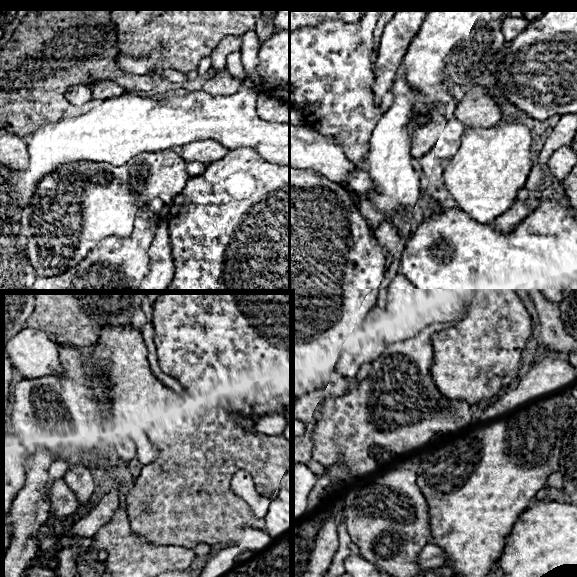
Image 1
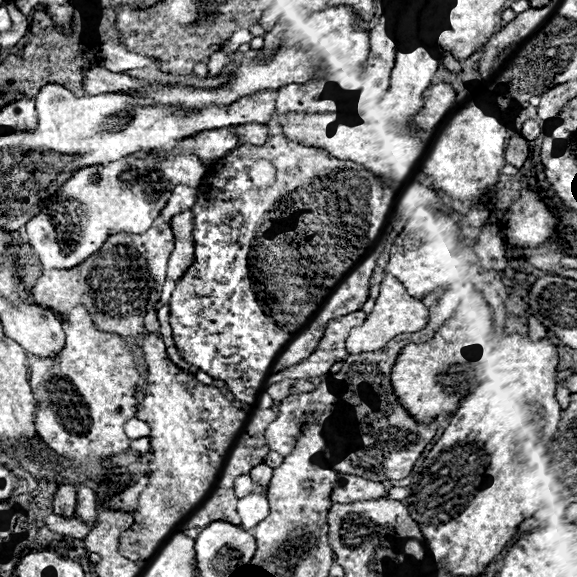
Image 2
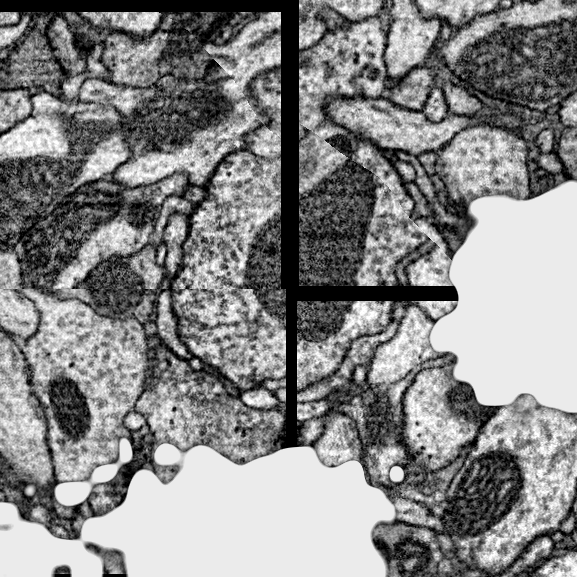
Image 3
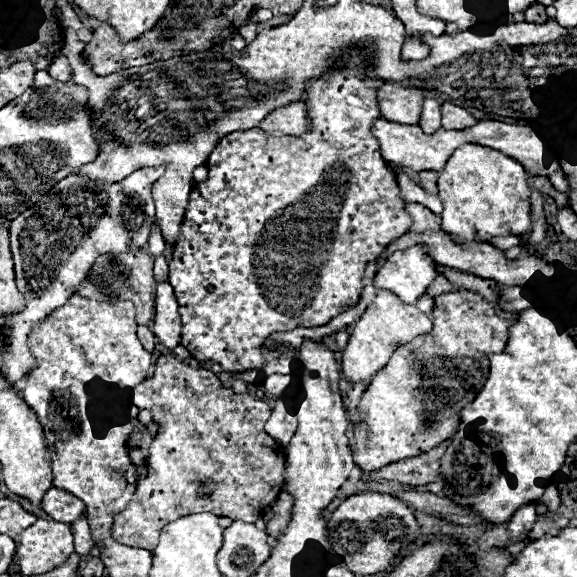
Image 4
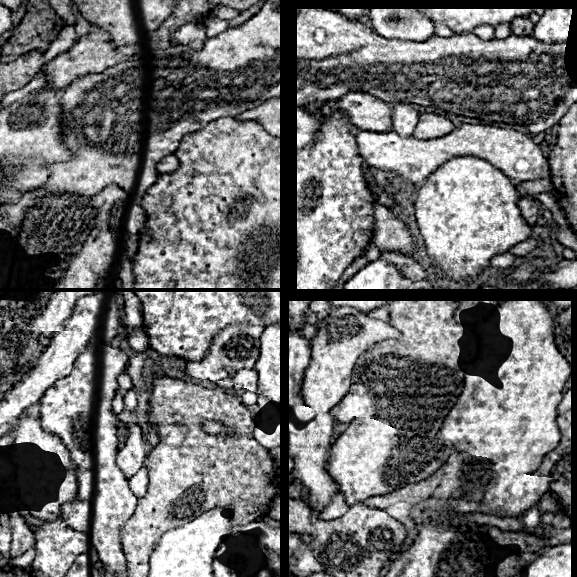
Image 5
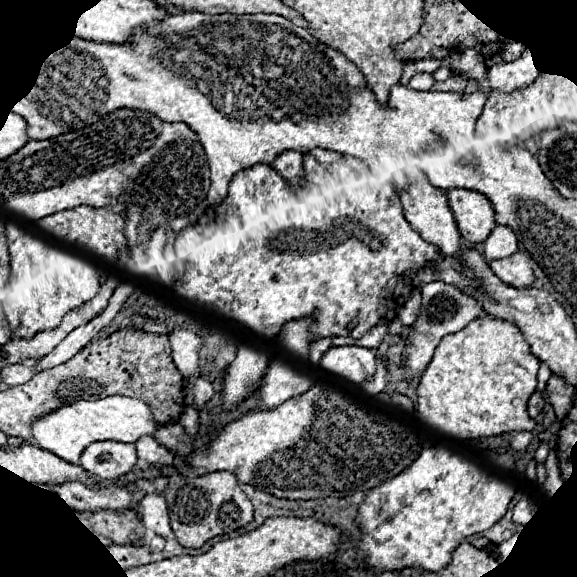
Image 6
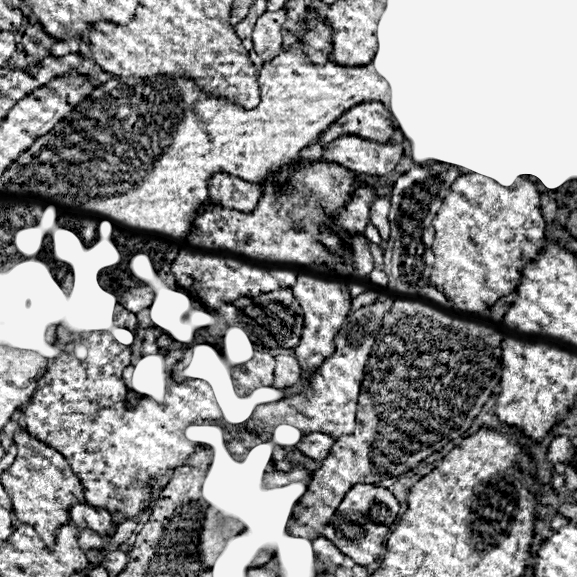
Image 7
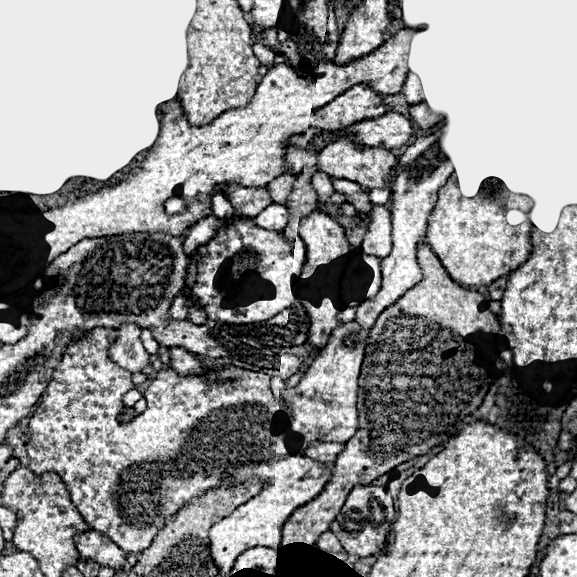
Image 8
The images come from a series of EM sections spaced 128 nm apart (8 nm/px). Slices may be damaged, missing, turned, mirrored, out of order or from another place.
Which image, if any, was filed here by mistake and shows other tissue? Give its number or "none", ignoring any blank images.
none

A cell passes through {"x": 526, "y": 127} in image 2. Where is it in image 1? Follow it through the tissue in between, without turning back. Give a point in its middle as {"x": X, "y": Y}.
{"x": 561, "y": 164}

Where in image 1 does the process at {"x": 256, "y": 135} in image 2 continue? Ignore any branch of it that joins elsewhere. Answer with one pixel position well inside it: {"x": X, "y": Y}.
{"x": 207, "y": 152}

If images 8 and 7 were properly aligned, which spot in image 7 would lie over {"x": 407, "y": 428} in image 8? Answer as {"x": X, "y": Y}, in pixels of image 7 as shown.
{"x": 408, "y": 429}

